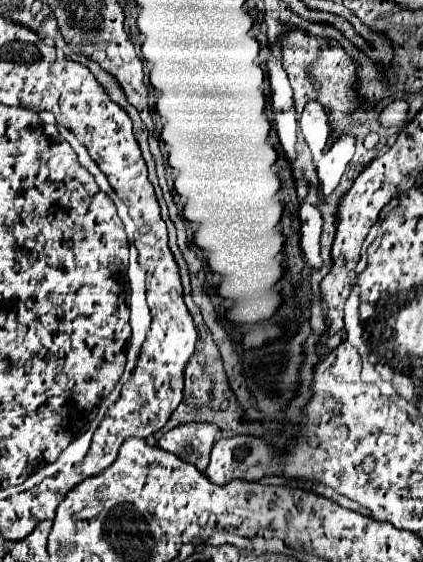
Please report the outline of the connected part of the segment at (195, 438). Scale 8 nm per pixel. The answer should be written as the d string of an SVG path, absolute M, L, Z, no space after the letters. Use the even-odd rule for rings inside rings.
M182 424L166 432L158 440L158 448L204 472L210 460L210 450L218 440L218 432L220 430L214 424Z

